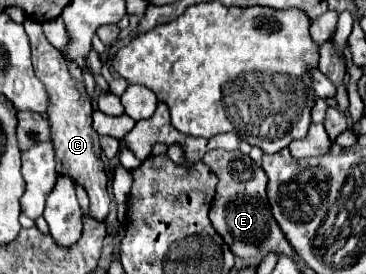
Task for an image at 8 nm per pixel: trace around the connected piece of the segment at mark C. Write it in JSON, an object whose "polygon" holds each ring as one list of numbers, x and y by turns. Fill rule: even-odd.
{"polygon":[[30,18,24,20,24,30,30,38,32,48,32,62,36,76,42,80,50,94,50,110,48,120,52,122,52,144,54,144,54,160,56,160,56,172,70,176,78,184,82,184,90,198,90,218,96,218,98,222,106,222,108,210,110,210,110,194,108,194,108,174,104,170,102,162,102,150,98,142,98,134,92,128,92,104,86,94,86,88,82,82,74,80,68,74,68,64,60,50,56,50,44,36,42,24,32,22]]}

